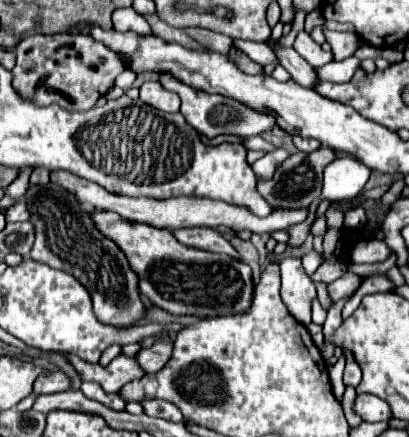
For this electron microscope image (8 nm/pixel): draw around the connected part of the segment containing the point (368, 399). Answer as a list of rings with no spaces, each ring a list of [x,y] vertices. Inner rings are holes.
[[[368,393],[356,397],[354,409],[364,421],[390,421],[392,419],[390,405],[382,401],[380,397],[372,397]]]

